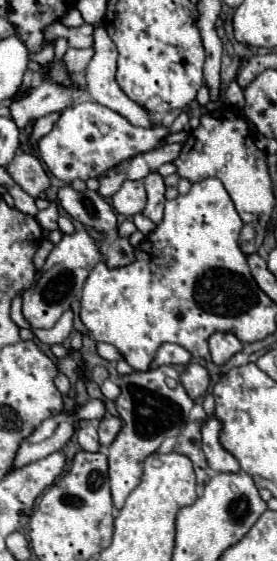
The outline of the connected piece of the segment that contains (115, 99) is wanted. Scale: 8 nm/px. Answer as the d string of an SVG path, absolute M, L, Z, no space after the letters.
M96 27L94 29L94 57L88 65L88 71L86 71L86 89L88 93L94 97L94 101L98 101L100 105L120 113L122 117L126 117L132 125L140 125L140 127L158 127L160 123L154 123L148 115L148 111L144 107L140 107L136 101L132 101L124 91L122 87L118 85L116 81L116 67L118 67L118 49L116 45L112 43L112 39L108 37L106 29L104 27Z

